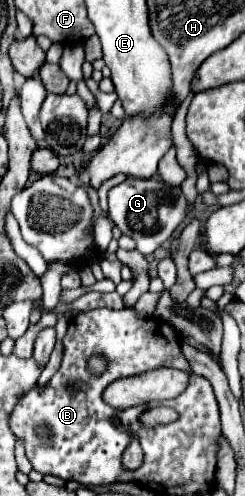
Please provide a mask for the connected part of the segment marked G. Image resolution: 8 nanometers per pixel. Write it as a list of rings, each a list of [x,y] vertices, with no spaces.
[[[128,177],[126,181],[114,185],[108,191],[108,213],[116,227],[136,241],[136,249],[142,255],[152,255],[186,217],[188,203],[180,191],[180,187],[166,185],[160,179],[134,179]]]

